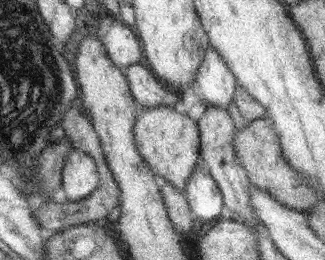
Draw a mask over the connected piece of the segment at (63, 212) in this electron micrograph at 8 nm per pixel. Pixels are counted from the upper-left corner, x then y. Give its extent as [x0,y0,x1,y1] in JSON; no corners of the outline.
[34,108,122,240]

